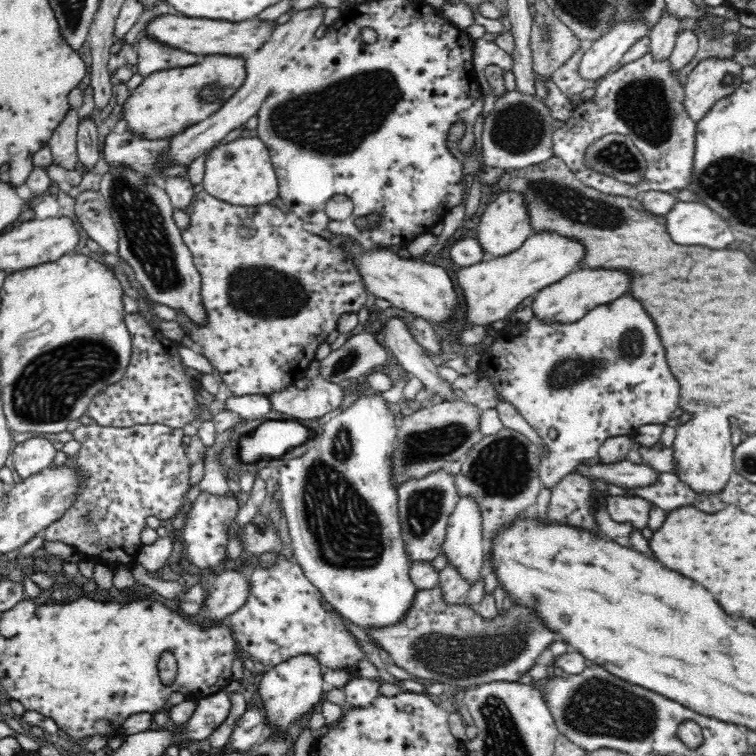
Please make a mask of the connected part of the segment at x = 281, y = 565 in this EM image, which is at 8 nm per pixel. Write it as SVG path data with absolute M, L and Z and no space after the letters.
M282 556L278 558L277 567L264 569L256 567L250 574L250 594L241 608L230 615L225 621L232 626L231 632L237 641L238 647L246 656L252 660L261 662L264 666L275 667L286 662L289 658L298 655L310 655L320 663L320 669L327 671L348 671L354 672L357 664L364 658L364 654L354 641L354 636L350 634L344 622L340 620L339 614L335 610L324 610L320 602L320 591L306 579L304 571L296 563L295 558L285 560Z

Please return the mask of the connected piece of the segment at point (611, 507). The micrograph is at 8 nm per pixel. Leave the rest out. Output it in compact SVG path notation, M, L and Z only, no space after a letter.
M611 495L606 499L606 504L607 512L614 522L630 524L635 529L646 527L653 506L646 499Z

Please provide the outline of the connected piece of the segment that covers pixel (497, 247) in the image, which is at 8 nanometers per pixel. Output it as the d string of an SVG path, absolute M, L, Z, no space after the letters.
M508 191L500 193L496 200L486 207L475 230L478 234L476 241L480 243L482 253L484 253L483 258L493 259L506 256L520 248L528 240L528 237L532 235L530 219L528 219L526 205L522 200L524 200L522 195Z

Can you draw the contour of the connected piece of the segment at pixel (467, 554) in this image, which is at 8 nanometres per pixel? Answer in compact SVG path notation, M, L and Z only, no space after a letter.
M461 498L452 514L450 514L448 523L440 555L446 557L446 566L454 567L458 571L458 575L471 588L481 578L480 570L482 570L487 550L486 539L482 535L480 510L475 500L472 498Z

